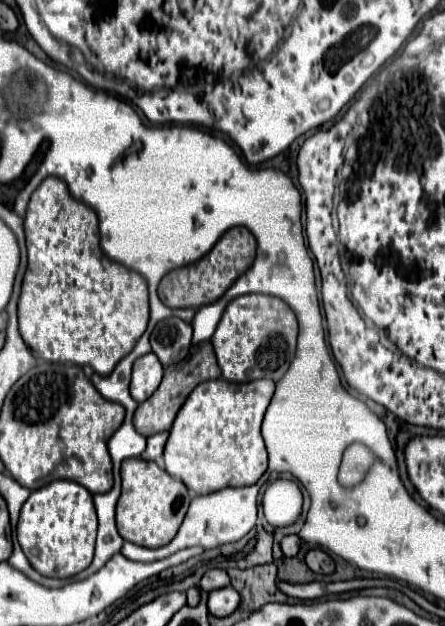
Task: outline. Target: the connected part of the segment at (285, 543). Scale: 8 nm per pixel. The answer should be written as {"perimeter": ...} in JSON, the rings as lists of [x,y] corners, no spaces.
{"perimeter":[[[285,536],[281,540],[281,550],[285,556],[295,556],[299,552],[299,536]]]}

